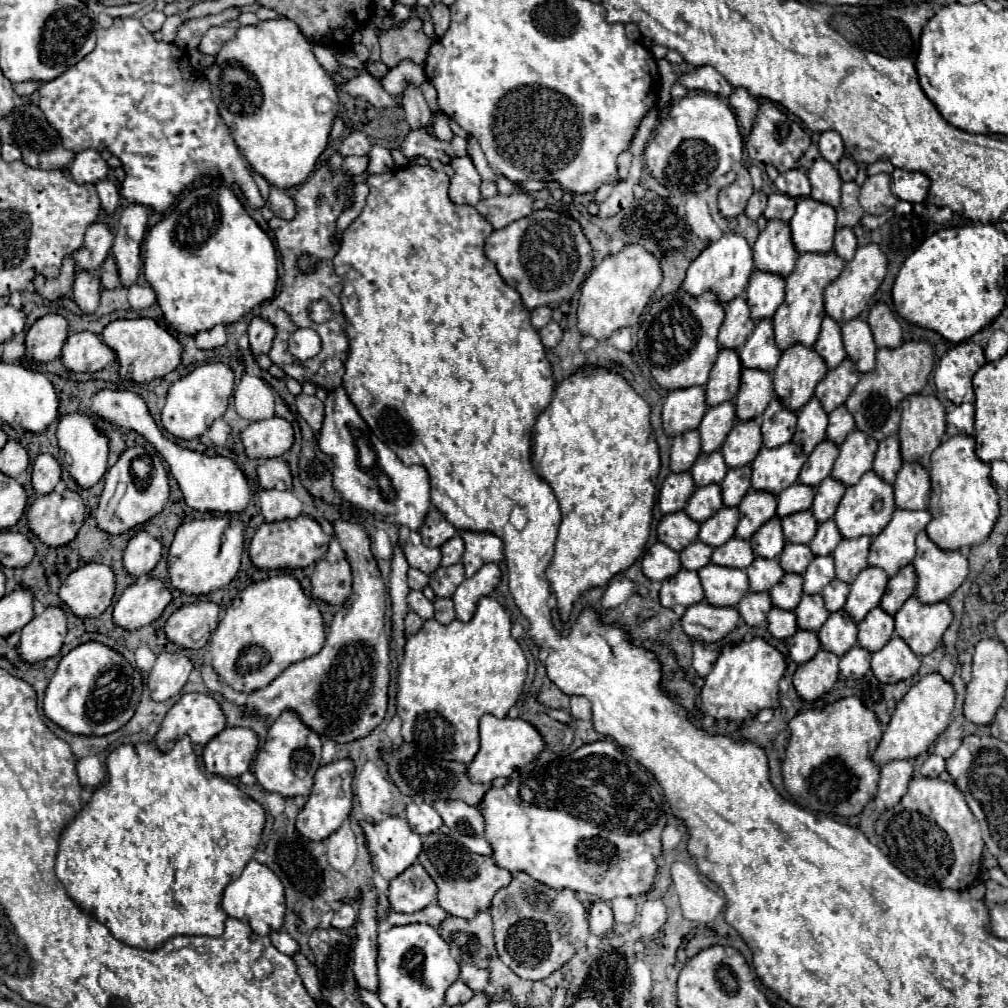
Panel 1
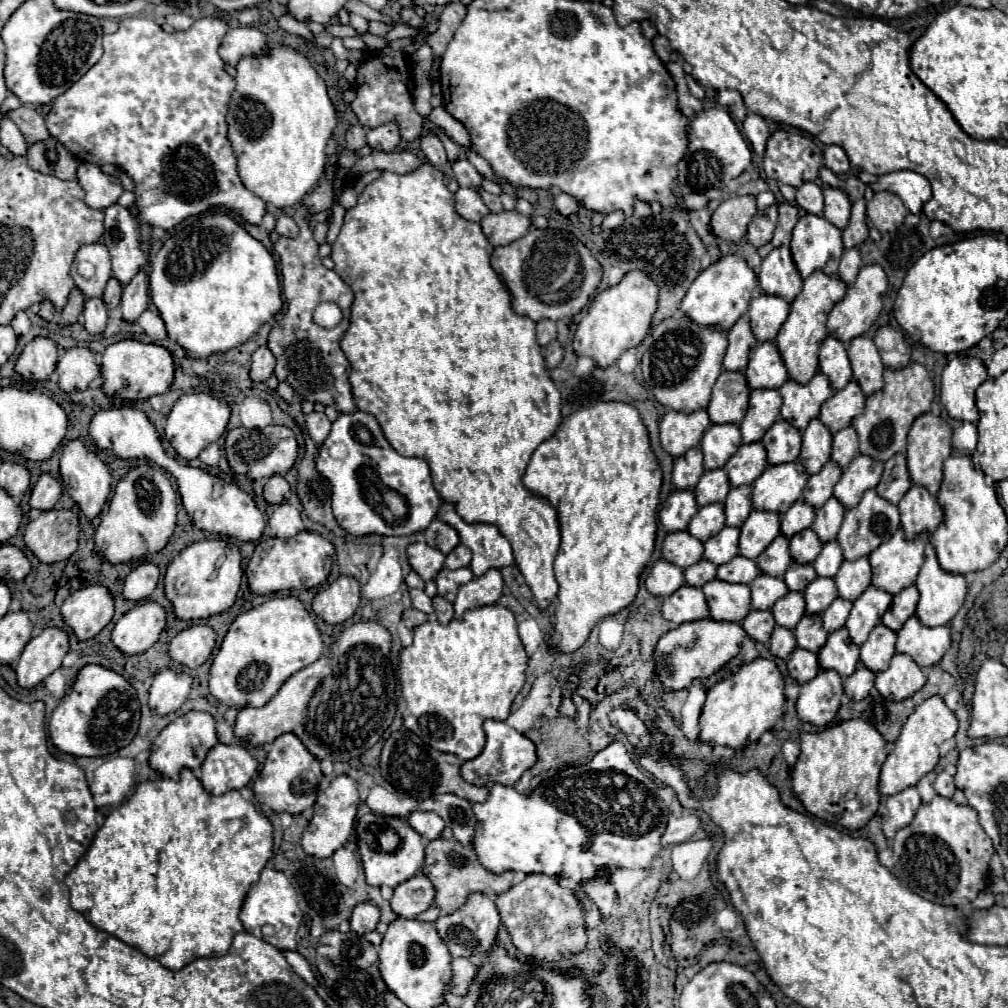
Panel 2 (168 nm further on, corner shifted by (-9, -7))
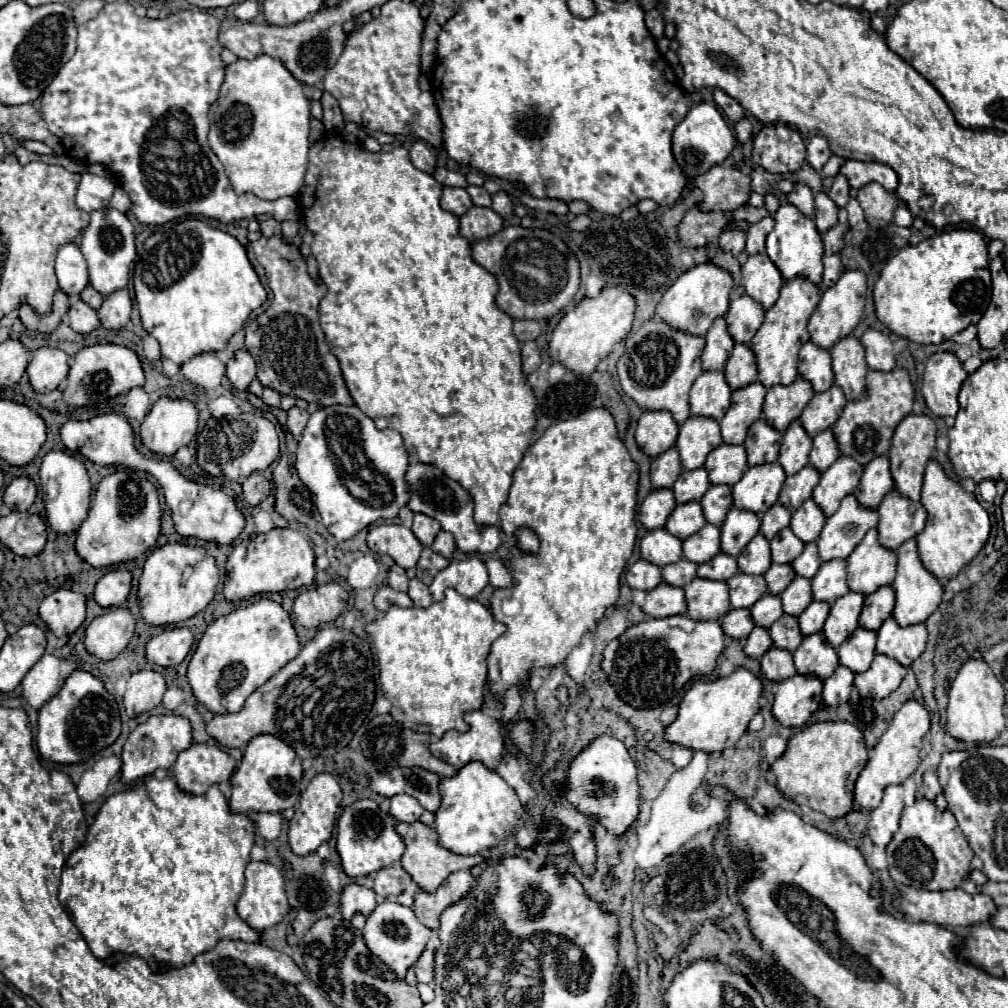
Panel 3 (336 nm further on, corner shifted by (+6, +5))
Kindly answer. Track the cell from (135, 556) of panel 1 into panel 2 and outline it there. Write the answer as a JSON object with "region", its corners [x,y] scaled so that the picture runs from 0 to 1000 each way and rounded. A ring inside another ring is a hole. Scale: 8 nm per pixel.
{"region":[[[151,557],[139,559],[135,564],[131,564],[123,576],[123,592],[129,596],[145,594],[159,574],[159,564]]]}

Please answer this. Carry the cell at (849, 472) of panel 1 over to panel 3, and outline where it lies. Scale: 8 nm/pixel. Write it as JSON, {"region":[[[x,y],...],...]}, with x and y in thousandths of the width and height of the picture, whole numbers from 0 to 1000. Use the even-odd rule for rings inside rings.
{"region":[[[832,453],[818,469],[807,487],[807,497],[814,503],[818,513],[826,511],[832,505],[836,493],[846,489],[856,471],[856,463],[850,461],[844,453]]]}

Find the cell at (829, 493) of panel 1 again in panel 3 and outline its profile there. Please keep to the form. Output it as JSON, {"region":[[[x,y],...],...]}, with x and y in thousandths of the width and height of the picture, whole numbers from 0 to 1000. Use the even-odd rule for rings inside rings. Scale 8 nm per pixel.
{"region":[[[803,495],[795,501],[795,505],[791,505],[787,509],[783,523],[797,539],[805,539],[813,533],[816,521],[818,521],[818,511],[811,503],[811,499],[807,495]]]}

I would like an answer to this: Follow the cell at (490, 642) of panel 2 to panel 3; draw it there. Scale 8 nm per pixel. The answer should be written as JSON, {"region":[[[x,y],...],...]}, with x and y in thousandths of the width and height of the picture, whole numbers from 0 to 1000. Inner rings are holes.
{"region":[[[443,584],[443,586],[441,586],[441,594],[436,596],[436,598],[428,598],[424,604],[418,604],[418,602],[398,604],[398,602],[392,602],[392,600],[390,600],[380,612],[368,616],[368,618],[362,622],[362,626],[364,626],[364,630],[368,632],[370,642],[372,642],[372,646],[374,646],[374,662],[376,662],[378,686],[380,686],[380,689],[382,689],[382,691],[388,695],[388,699],[390,699],[390,701],[388,701],[388,709],[390,709],[392,715],[398,715],[402,721],[406,721],[406,723],[410,723],[410,725],[428,727],[428,729],[434,729],[434,731],[438,731],[438,729],[439,729],[441,725],[445,725],[445,723],[451,723],[451,725],[457,725],[457,727],[459,727],[461,723],[465,723],[465,719],[461,719],[461,715],[459,715],[459,709],[461,709],[463,705],[475,703],[475,701],[479,699],[479,686],[481,686],[481,678],[483,678],[483,650],[485,650],[485,642],[487,642],[487,638],[489,638],[495,630],[501,628],[501,620],[493,618],[493,616],[489,614],[487,606],[485,606],[481,600],[477,600],[477,598],[471,596],[471,594],[461,594],[461,592],[457,592],[451,584]]]}

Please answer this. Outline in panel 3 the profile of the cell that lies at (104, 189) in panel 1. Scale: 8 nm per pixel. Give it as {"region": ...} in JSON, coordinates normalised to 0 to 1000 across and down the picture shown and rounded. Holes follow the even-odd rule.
{"region":[[[106,205],[102,209],[92,209],[90,221],[84,225],[80,233],[78,247],[88,265],[88,283],[94,289],[98,289],[102,295],[108,295],[110,291],[126,285],[128,265],[134,259],[136,249],[134,249],[134,227],[122,211],[118,211],[112,205]]]}

